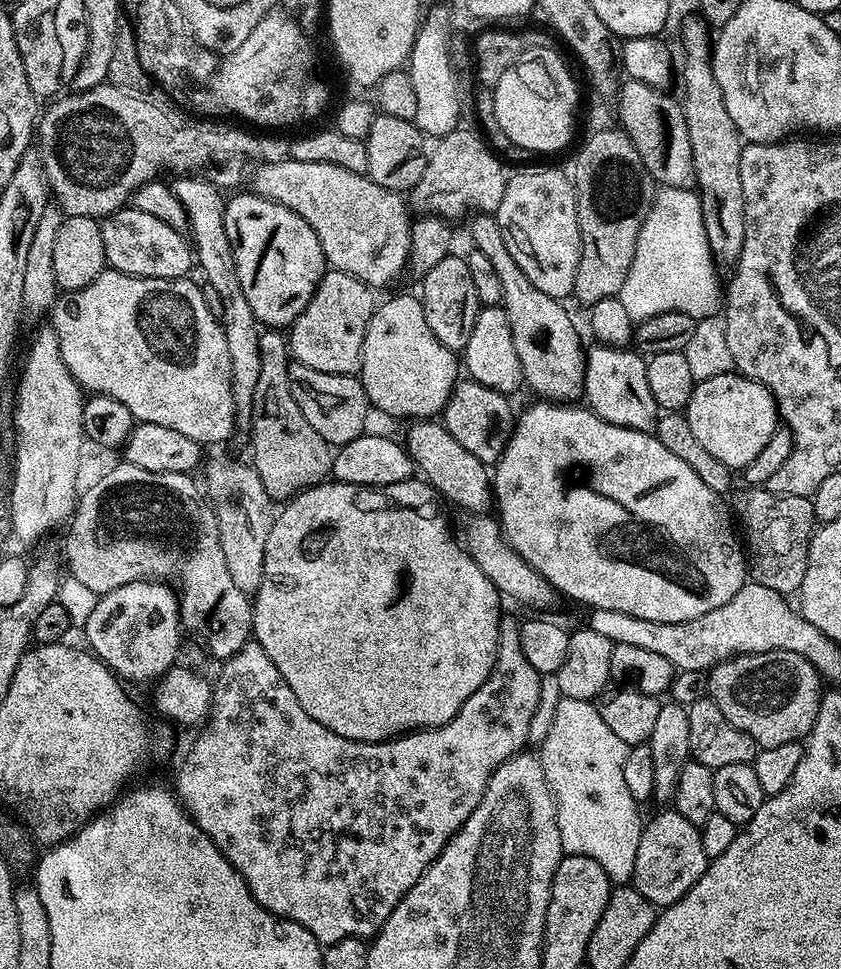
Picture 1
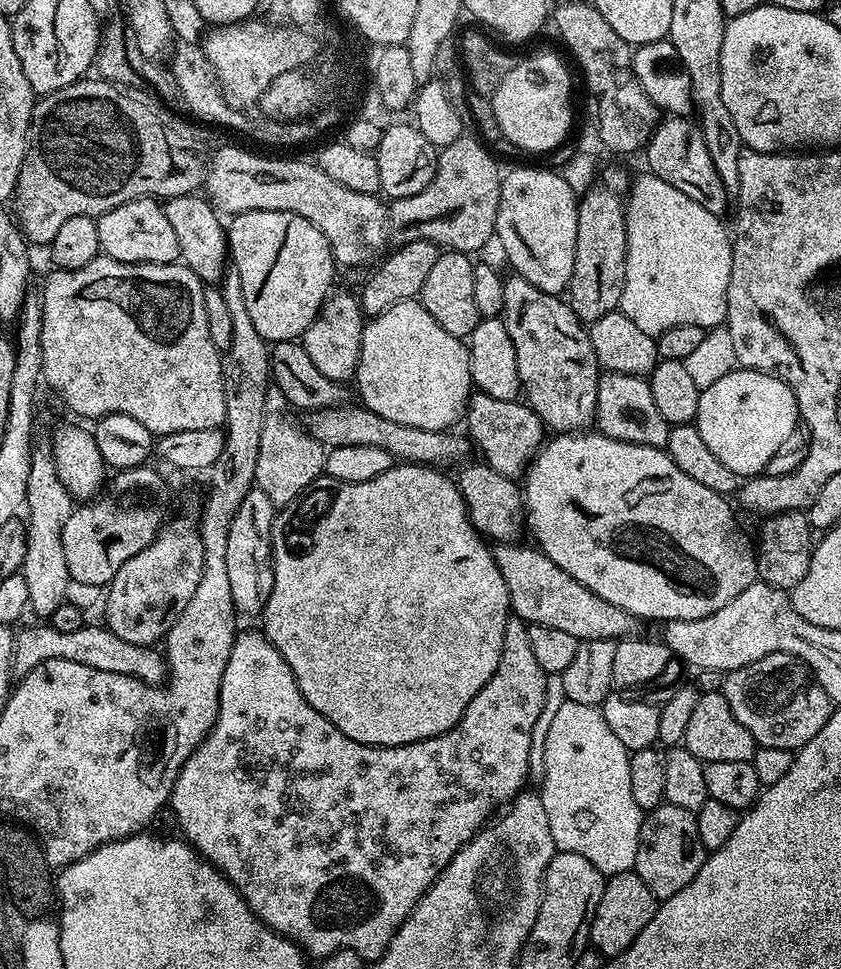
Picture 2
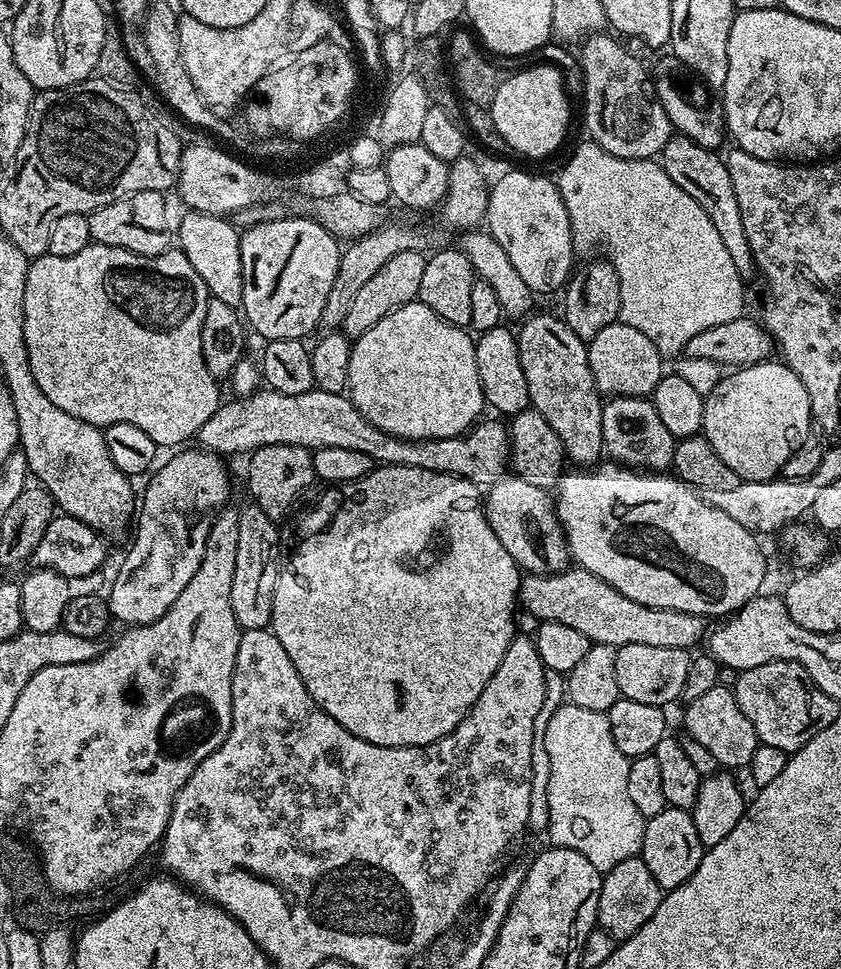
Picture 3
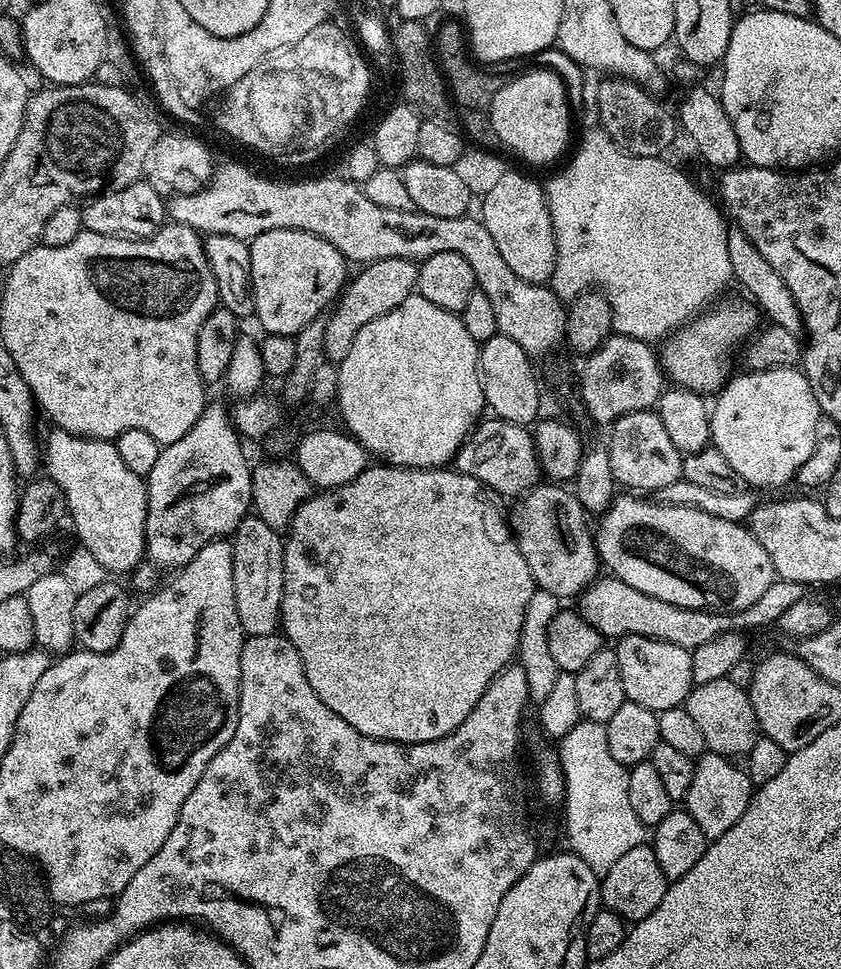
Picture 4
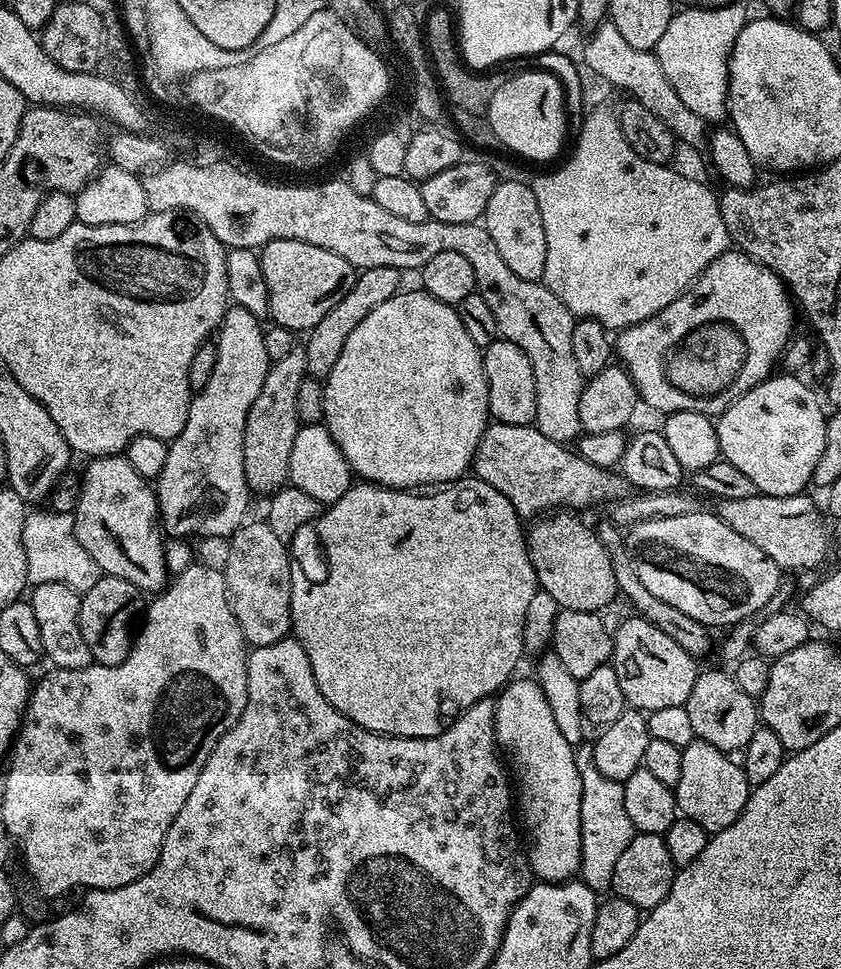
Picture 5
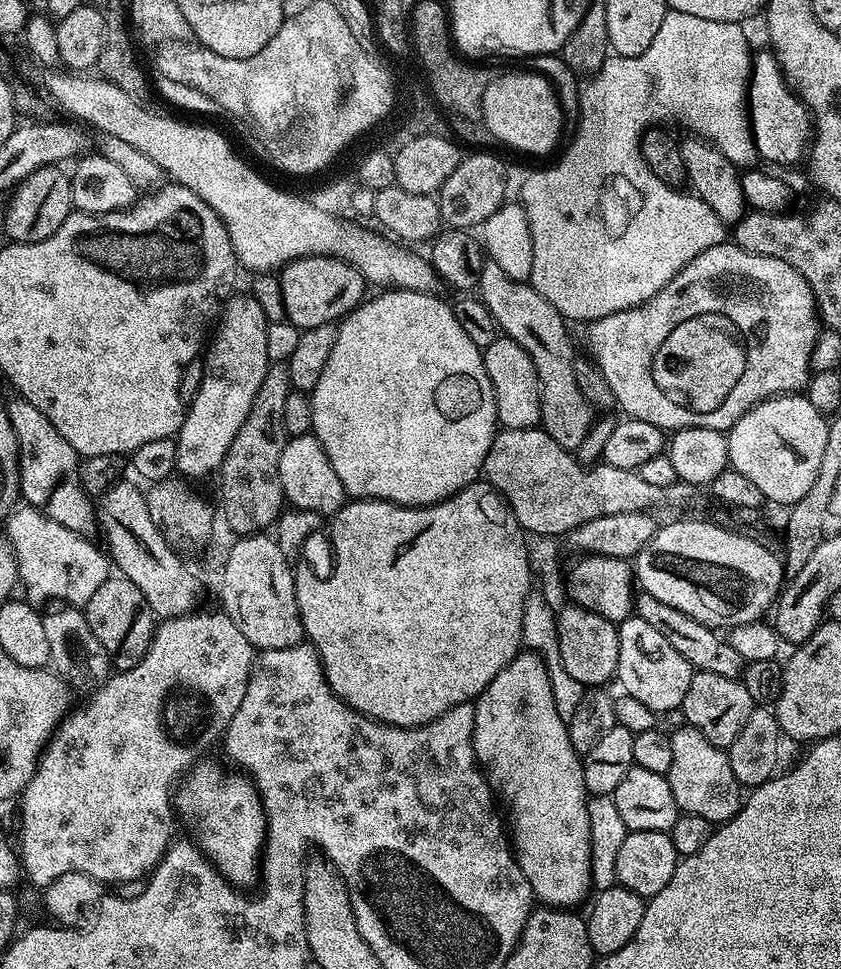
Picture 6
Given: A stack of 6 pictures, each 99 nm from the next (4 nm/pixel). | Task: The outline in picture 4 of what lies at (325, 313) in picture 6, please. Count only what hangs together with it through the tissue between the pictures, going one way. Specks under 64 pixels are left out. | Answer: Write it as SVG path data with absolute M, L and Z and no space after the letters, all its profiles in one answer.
M266 230L266 234L258 234L249 243L250 250L250 270L252 274L252 297L254 298L256 311L254 313L255 319L260 319L260 324L265 329L265 333L273 336L291 336L295 337L300 331L304 329L310 322L321 319L324 307L327 309L340 296L346 287L346 281L349 279L350 268L349 261L344 259L344 255L339 252L334 246L330 246L330 242L326 242L322 238L318 238L314 234L310 234L306 230Z

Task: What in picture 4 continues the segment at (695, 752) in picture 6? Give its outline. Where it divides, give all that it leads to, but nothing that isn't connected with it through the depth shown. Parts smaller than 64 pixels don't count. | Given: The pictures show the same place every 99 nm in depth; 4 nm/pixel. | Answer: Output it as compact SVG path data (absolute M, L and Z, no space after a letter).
M705 751L704 755L695 761L694 782L690 782L690 790L686 797L686 810L694 822L702 830L702 834L709 841L718 839L742 814L746 814L746 806L752 800L754 785L748 777L747 771L740 768L739 763L733 762L729 757L720 756L716 752Z

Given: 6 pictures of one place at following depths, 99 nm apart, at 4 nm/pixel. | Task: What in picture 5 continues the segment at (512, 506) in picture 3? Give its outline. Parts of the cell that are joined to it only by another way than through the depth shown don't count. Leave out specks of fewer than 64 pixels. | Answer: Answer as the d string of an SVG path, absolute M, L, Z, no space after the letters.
M556 510L543 518L537 519L536 524L526 532L528 553L536 571L536 583L546 594L554 598L560 610L586 610L597 614L603 613L604 607L618 596L615 574L611 565L611 558L606 554L598 542L595 531L587 528L582 521L576 520L577 513L572 510Z

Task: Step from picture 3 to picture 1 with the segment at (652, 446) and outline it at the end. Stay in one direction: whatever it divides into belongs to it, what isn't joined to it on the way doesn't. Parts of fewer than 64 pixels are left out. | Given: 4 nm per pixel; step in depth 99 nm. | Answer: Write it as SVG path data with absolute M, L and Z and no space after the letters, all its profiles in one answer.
M593 343L585 358L585 384L583 399L594 414L614 426L626 426L639 432L652 432L662 410L650 394L650 382L646 382L647 359L631 347Z

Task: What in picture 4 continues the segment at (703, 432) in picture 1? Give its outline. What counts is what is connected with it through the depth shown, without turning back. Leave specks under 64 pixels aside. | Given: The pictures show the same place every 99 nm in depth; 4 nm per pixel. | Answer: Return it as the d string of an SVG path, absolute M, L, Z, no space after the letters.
M799 367L742 372L741 376L733 375L729 379L715 397L716 404L714 400L711 405L711 443L726 457L730 466L734 466L738 474L742 474L745 485L753 489L780 488L788 483L791 485L795 481L797 470L814 451L818 418L822 415L818 398L814 398L814 390L810 386L808 377Z

